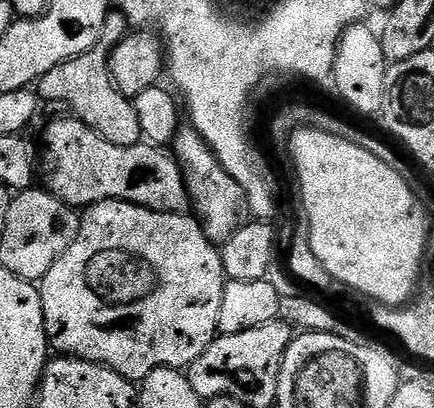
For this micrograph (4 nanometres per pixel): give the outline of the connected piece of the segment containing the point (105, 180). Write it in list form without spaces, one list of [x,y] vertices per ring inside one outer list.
[[[74,115],[59,117],[47,129],[47,150],[42,150],[41,157],[47,160],[47,169],[55,173],[51,177],[49,191],[72,207],[95,205],[99,201],[128,201],[153,211],[162,213],[187,213],[191,205],[191,196],[187,193],[185,179],[179,170],[174,156],[167,157],[162,148],[150,143],[140,143],[129,147],[117,147],[117,143],[109,143],[97,131],[93,131],[85,123],[81,123]]]

